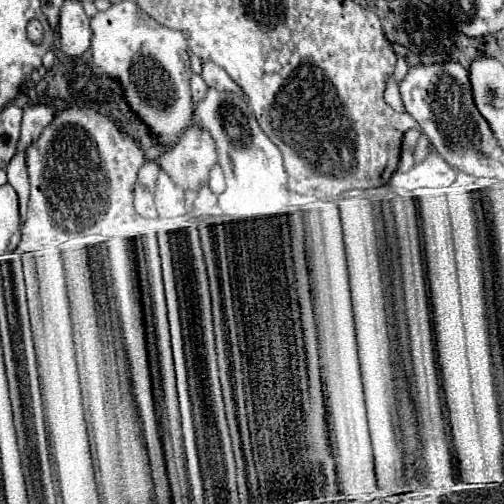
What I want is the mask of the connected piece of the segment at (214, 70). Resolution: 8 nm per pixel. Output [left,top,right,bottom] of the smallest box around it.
[200,61,240,91]

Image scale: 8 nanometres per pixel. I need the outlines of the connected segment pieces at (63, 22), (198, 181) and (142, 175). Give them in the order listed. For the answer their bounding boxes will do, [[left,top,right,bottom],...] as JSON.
[[60,1,92,57],[158,125,216,191],[138,161,160,191]]

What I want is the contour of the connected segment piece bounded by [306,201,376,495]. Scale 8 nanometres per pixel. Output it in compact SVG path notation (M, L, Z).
M322 201L318 207L310 209L306 213L306 229L308 229L310 251L312 251L310 257L312 257L312 277L314 277L314 291L316 291L316 313L320 325L322 367L324 367L324 381L328 389L328 407L334 421L340 483L342 483L342 491L348 495L372 493L376 491L376 477L374 477L374 463L372 463L372 447L368 437L358 353L356 353L342 227L340 227L340 215L336 203Z

